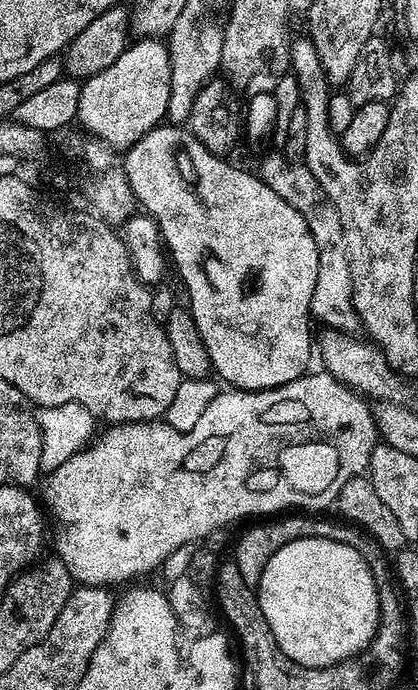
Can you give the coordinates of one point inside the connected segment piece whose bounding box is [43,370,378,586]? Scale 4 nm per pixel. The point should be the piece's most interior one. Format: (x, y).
(132, 496)

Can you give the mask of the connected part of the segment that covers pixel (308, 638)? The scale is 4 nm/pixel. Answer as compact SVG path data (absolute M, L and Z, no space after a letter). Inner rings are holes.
M330 536L286 542L262 570L258 599L282 654L307 668L359 657L380 628L380 589L366 558Z

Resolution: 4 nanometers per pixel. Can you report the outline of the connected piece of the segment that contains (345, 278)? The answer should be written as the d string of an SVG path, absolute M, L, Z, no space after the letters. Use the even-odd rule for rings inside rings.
M279 155L266 157L261 162L260 168L258 167L258 175L266 182L266 186L270 186L270 190L274 190L274 194L278 194L278 198L290 202L290 206L294 206L294 210L298 210L298 214L302 214L302 218L306 218L306 226L310 226L310 234L314 234L314 246L318 246L318 282L314 286L312 295L312 320L316 322L321 320L324 323L323 327L328 330L355 333L357 331L355 328L359 329L361 323L352 301L350 258L346 248L346 238L342 234L342 222L338 218L338 210L334 210L330 198L326 198L326 190L322 190L322 186L318 186L318 178L314 178L314 174L310 174L307 166L302 162L293 162L287 155Z

